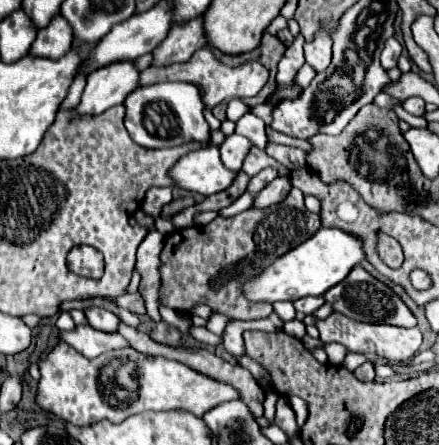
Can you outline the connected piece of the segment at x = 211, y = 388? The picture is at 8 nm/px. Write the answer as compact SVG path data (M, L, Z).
M58 342L46 358L38 360L38 368L38 408L72 422L74 426L92 426L100 420L118 424L146 410L166 412L176 408L184 408L200 418L210 408L240 397L238 390L230 388L230 384L204 376L182 362L164 356L146 356L130 346L110 350L96 358L86 358L72 346Z

